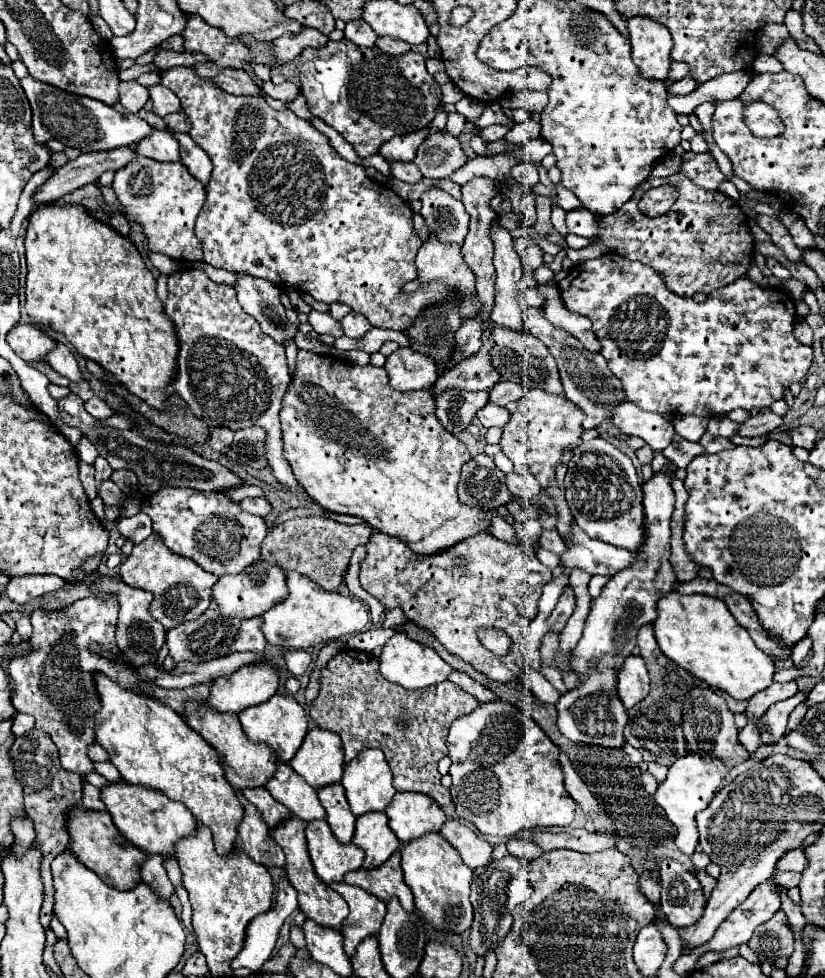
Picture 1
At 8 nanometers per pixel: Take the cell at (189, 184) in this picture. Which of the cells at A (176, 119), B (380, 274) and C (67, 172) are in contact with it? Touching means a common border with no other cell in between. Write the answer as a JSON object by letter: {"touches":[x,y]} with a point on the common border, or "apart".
{"A":"apart","B":{"touches":[195,223]},"C":{"touches":[126,164]}}

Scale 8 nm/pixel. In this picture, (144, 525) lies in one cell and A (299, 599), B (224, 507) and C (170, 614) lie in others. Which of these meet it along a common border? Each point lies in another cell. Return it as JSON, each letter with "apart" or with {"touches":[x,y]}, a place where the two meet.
{"A":"apart","B":{"touches":[150,519]},"C":{"touches":[143,539]}}

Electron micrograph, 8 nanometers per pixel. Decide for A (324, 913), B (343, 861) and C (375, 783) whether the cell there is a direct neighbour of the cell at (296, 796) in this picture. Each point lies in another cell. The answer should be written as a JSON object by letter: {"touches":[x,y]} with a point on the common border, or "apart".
{"A":{"touches":[299,817]},"B":{"touches":[316,819]},"C":"apart"}

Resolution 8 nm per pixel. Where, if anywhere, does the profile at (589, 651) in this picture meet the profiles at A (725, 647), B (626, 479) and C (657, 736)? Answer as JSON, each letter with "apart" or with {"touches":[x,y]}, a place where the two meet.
{"A":{"touches":[657,605]},"B":{"touches":[642,517]},"C":{"touches":[625,726]}}

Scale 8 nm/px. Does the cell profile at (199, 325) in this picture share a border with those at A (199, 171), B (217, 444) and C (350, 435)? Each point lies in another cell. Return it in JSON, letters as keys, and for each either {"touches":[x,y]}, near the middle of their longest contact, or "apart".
{"A":"apart","B":{"touches":[223,426]},"C":{"touches":[282,439]}}

